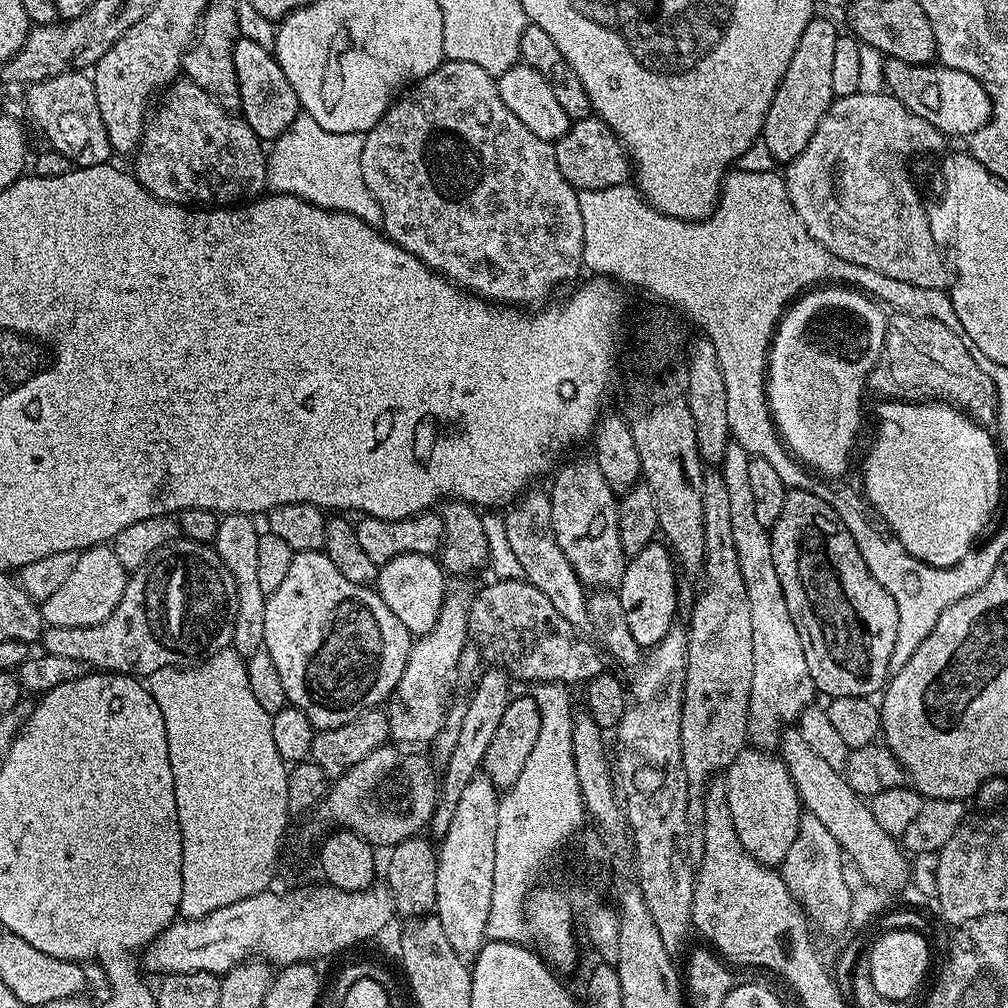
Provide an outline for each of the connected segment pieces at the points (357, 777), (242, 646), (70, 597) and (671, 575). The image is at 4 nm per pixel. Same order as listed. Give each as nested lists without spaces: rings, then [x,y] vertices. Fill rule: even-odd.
[[[400,746],[374,750],[362,762],[350,766],[346,774],[331,781],[322,809],[336,826],[356,832],[373,846],[391,846],[421,835],[431,825],[438,799],[437,769],[432,769],[426,757],[416,752],[404,756],[403,750]]]
[[[233,512],[220,516],[218,534],[214,541],[214,547],[226,570],[236,583],[236,597],[238,598],[238,610],[234,622],[234,634],[231,647],[235,648],[241,656],[247,658],[261,651],[264,647],[264,627],[266,626],[266,602],[268,597],[262,594],[262,586],[258,582],[258,542],[261,529],[256,529],[256,524],[251,515],[242,512]]]
[[[97,546],[83,549],[76,557],[74,571],[70,578],[62,582],[57,592],[50,594],[40,604],[40,613],[45,625],[54,626],[94,626],[110,614],[114,614],[114,606],[122,602],[122,594],[128,589],[129,573],[118,562],[118,554],[114,554],[111,547]]]
[[[653,542],[646,546],[646,550],[642,550],[642,554],[631,557],[625,563],[618,595],[622,602],[622,614],[626,614],[626,626],[630,626],[630,634],[634,634],[634,642],[638,642],[641,649],[650,650],[662,642],[662,638],[666,638],[674,626],[677,581],[677,565],[671,551],[663,543]]]

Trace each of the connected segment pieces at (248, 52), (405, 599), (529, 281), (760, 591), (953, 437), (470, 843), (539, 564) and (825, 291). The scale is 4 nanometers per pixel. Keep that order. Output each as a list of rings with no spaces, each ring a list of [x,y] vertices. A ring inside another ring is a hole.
[[[243,38],[234,46],[234,74],[238,78],[239,111],[250,130],[254,130],[262,142],[277,140],[302,112],[298,94],[294,94],[294,86],[290,86],[290,78],[282,74],[282,66],[268,48]]]
[[[402,554],[377,569],[376,591],[408,632],[421,636],[433,628],[441,613],[448,593],[445,579],[443,567],[433,555]]]
[[[445,59],[443,64],[439,64],[426,78],[416,81],[411,91],[401,95],[393,103],[382,119],[364,136],[362,178],[366,178],[366,186],[370,186],[370,194],[374,194],[378,206],[382,206],[382,231],[389,241],[402,246],[402,250],[420,260],[427,268],[431,268],[439,276],[445,276],[473,296],[483,296],[489,302],[505,306],[540,306],[559,284],[572,279],[575,281],[575,276],[584,268],[584,235],[578,192],[570,186],[570,182],[566,182],[566,178],[562,178],[555,147],[549,141],[538,138],[538,134],[532,133],[527,126],[522,126],[522,122],[518,122],[514,114],[510,114],[506,102],[502,102],[498,94],[496,77],[482,70],[482,66],[474,66],[474,62]]]
[[[730,442],[722,471],[726,490],[730,494],[730,523],[734,525],[734,550],[738,552],[738,566],[742,570],[742,582],[746,582],[746,598],[750,602],[750,623],[754,629],[754,678],[750,682],[750,710],[748,711],[748,735],[753,745],[768,750],[777,743],[780,716],[784,722],[792,722],[805,708],[813,703],[812,696],[817,695],[814,682],[810,678],[810,669],[806,667],[806,654],[802,654],[802,638],[798,638],[798,629],[794,627],[794,618],[790,618],[790,609],[782,594],[782,582],[774,570],[772,537],[769,529],[758,523],[754,510],[754,493],[750,486],[749,454],[741,444]]]
[[[885,400],[881,401],[880,404],[876,410],[878,416],[877,434],[864,462],[864,488],[866,496],[892,530],[891,535],[899,541],[900,545],[912,557],[918,557],[924,564],[934,565],[936,568],[948,568],[950,565],[956,565],[975,545],[976,541],[974,540],[987,526],[1000,500],[1000,482],[1002,480],[1000,476],[1000,459],[1002,459],[1002,456],[997,441],[987,427],[976,423],[967,413],[963,413],[951,405],[943,405],[935,402]]]
[[[483,774],[470,778],[450,830],[439,841],[436,854],[435,915],[446,930],[450,946],[465,958],[474,958],[486,942],[486,922],[493,897],[494,854],[501,793]]]
[[[529,491],[521,495],[503,513],[506,526],[507,541],[518,558],[524,571],[523,579],[533,584],[550,598],[552,605],[562,614],[577,632],[584,634],[592,627],[588,617],[588,597],[586,586],[574,574],[574,566],[562,554],[562,546],[558,546],[558,538],[554,538],[552,529],[552,502],[547,495]]]
[[[818,288],[799,297],[787,309],[784,316],[781,317],[781,321],[773,333],[773,339],[769,345],[766,379],[766,398],[769,402],[769,411],[773,416],[773,423],[780,433],[781,439],[784,440],[785,445],[795,454],[795,457],[800,459],[807,467],[818,471],[825,477],[836,478],[832,476],[840,475],[848,466],[850,450],[860,426],[860,400],[862,392],[866,390],[868,375],[872,372],[872,368],[881,354],[882,342],[885,340],[888,318],[887,315],[884,316],[882,311],[884,310],[879,303],[876,303],[871,297],[867,297],[859,291],[849,288]]]

